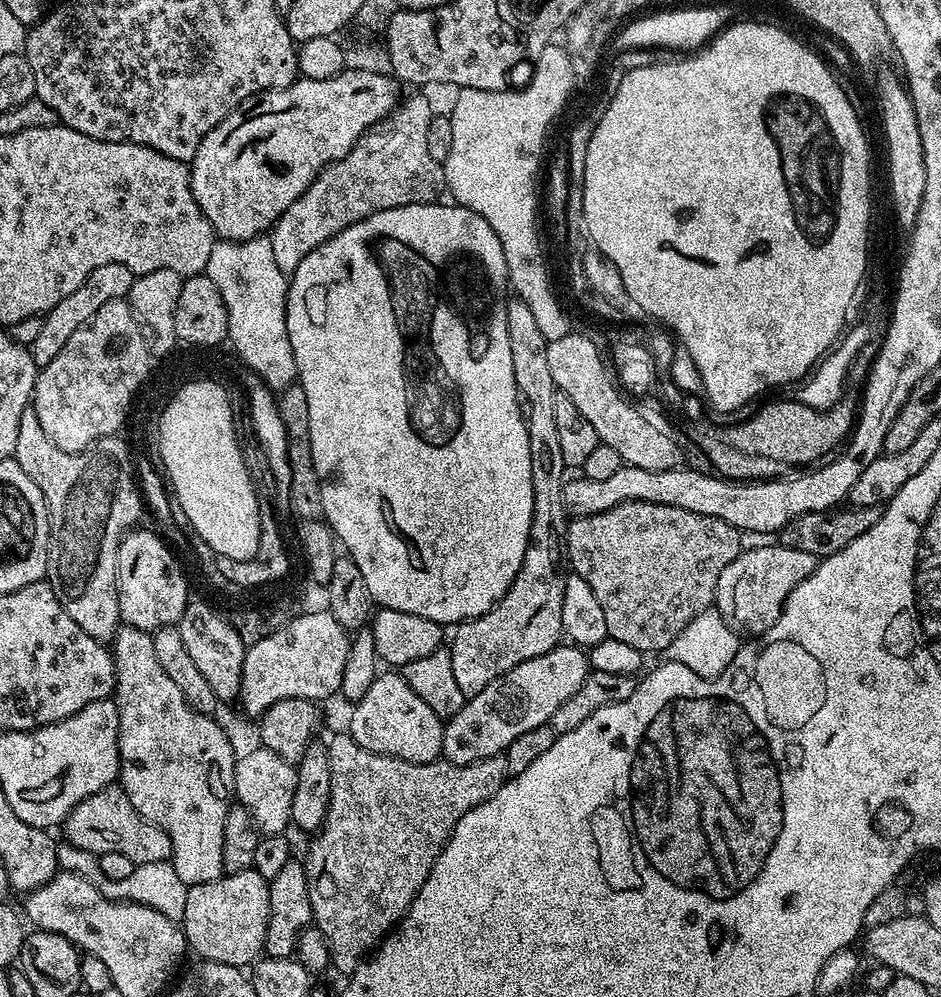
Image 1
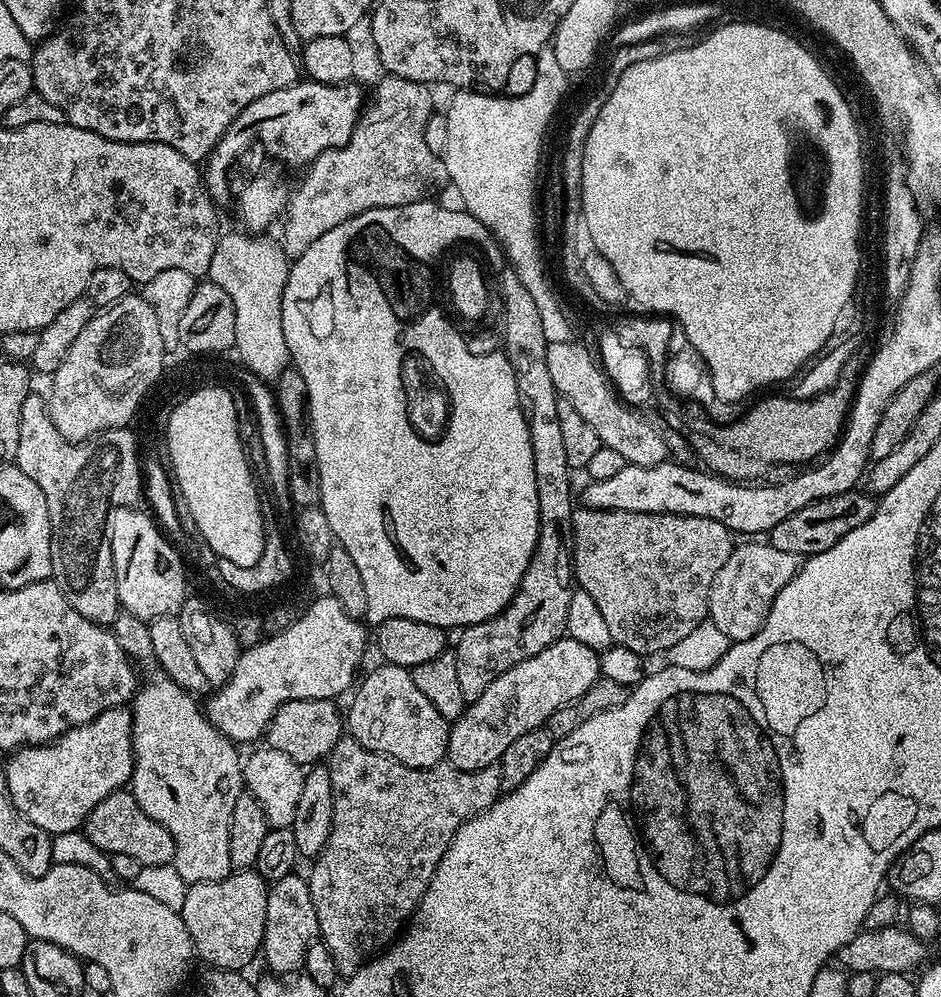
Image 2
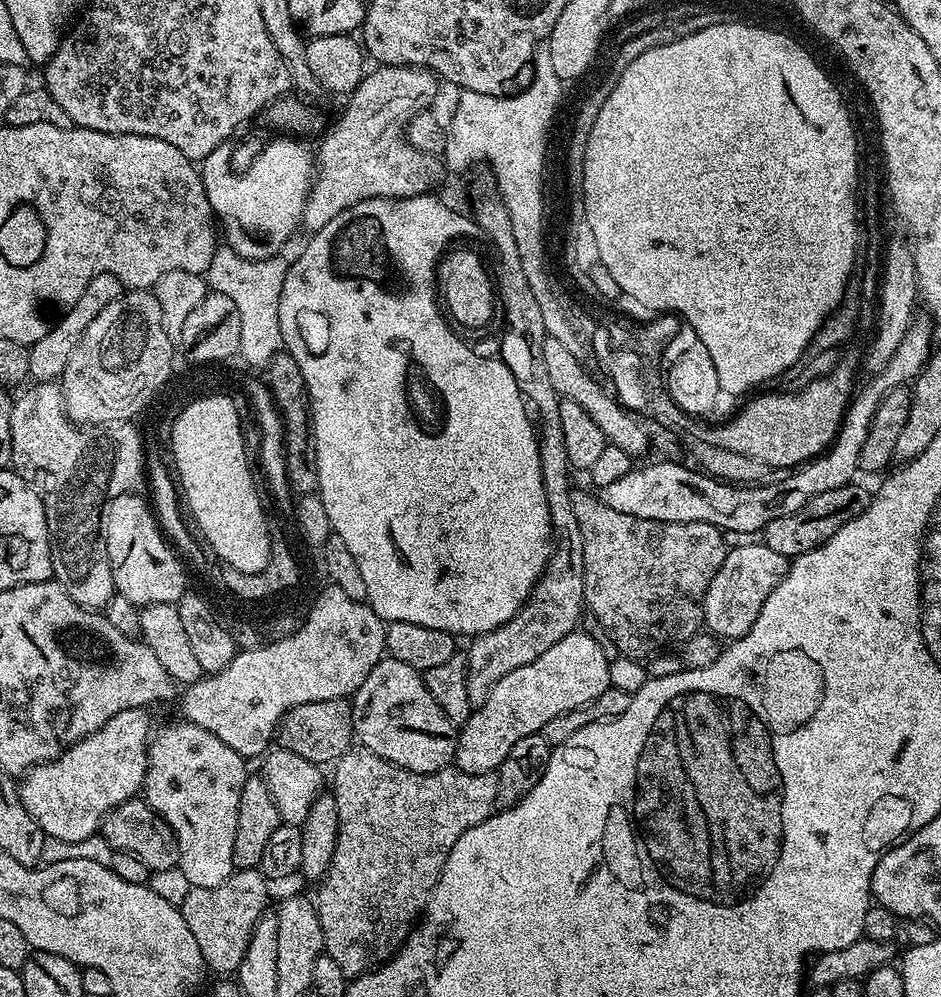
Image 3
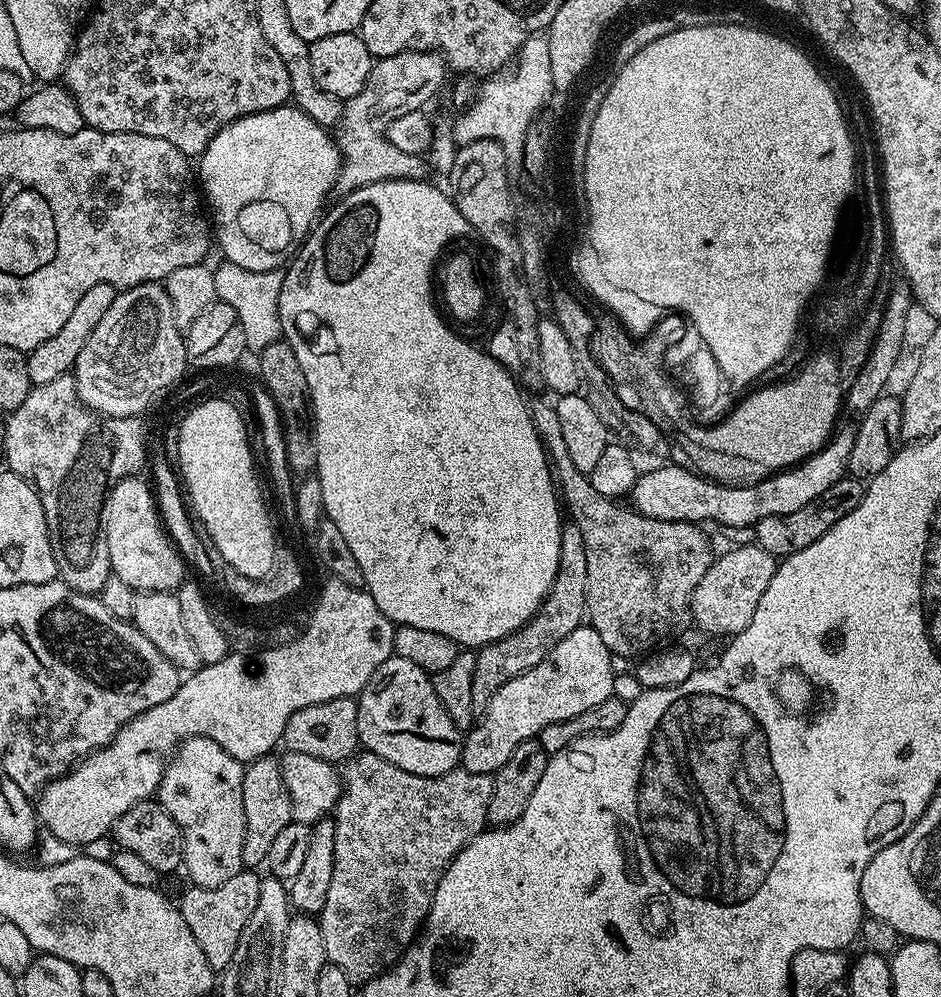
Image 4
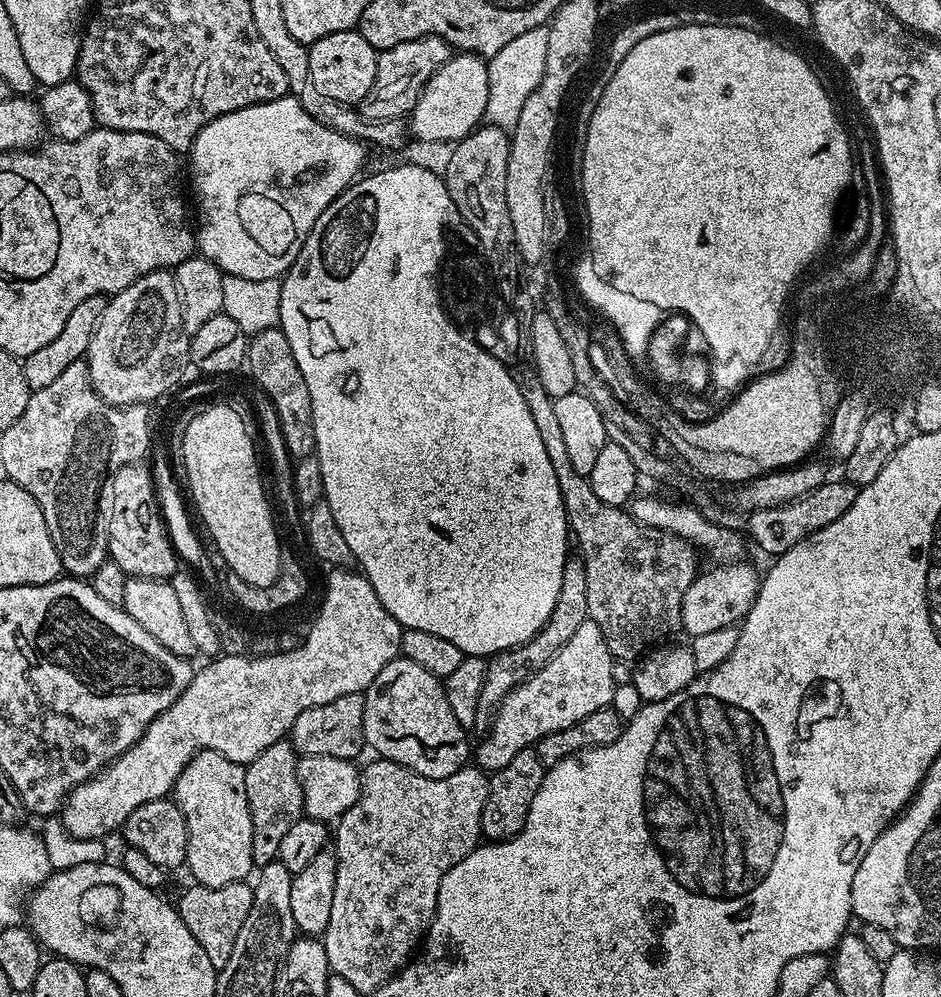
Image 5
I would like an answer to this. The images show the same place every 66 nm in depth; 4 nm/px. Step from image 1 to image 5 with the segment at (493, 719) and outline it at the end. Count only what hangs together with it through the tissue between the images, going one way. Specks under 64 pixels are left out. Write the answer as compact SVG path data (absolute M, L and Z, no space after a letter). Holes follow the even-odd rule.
M592 621L582 622L578 630L566 641L566 646L535 672L526 682L519 684L498 706L490 730L479 737L480 745L474 748L475 767L493 774L513 761L514 754L536 745L554 730L574 726L586 714L609 707L616 688L610 668L613 656L602 638L602 630Z

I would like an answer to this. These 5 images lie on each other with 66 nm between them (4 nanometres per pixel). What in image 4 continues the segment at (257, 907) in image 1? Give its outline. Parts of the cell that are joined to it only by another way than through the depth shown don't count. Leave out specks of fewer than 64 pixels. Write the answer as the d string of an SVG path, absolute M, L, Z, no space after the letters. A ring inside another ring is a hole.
M241 870L222 882L222 886L213 888L189 887L189 892L181 900L178 907L186 925L202 946L206 960L214 970L223 970L234 958L234 950L238 950L238 942L242 938L242 930L246 930L246 922L250 922L250 914L254 914L254 906L258 906L261 877L252 870Z

